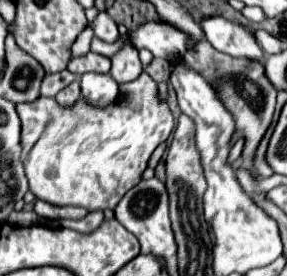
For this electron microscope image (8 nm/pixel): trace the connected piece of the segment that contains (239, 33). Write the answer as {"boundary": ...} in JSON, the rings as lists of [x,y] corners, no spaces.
{"boundary":[[[204,17],[200,25],[214,49],[228,53],[232,57],[262,59],[260,45],[242,25],[228,21],[224,17]]]}

